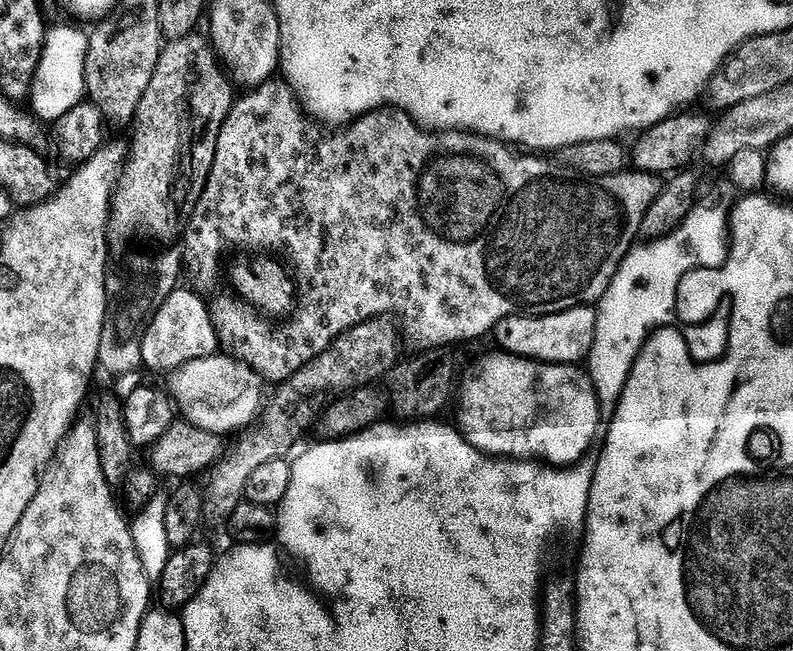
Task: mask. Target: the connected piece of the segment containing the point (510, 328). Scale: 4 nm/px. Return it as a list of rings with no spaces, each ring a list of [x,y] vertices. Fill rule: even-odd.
[[[564,306],[559,310],[548,310],[545,316],[504,317],[494,331],[501,349],[514,356],[526,356],[530,360],[542,360],[549,364],[575,364],[589,359],[592,343],[596,337],[598,312],[592,306]],[[560,311],[561,312],[556,312]]]

